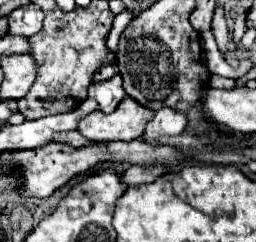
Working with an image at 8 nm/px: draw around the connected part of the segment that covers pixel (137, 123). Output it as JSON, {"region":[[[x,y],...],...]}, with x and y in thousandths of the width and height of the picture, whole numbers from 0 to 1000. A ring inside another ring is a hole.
{"region":[[[492,397],[438,471],[352,463],[305,512],[305,545],[359,587],[422,579],[523,579],[563,545],[570,504],[602,479],[578,446],[555,446],[523,405]]]}

